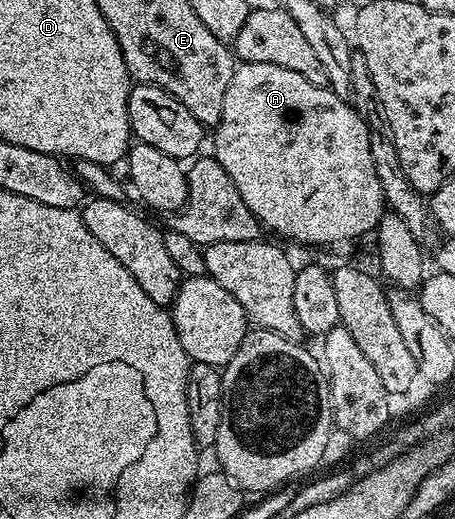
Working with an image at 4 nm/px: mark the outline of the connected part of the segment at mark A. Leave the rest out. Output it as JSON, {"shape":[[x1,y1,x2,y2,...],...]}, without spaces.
{"shape":[[239,62,232,73,232,81,228,81,228,93,224,93,224,113,218,126,213,128,212,135,214,135,212,158,220,164,224,173,228,173,228,177,232,177,232,185,236,185,240,197,244,197,244,205,248,205,250,212,258,218,267,232,275,231,276,234,283,235,294,243,311,243,314,247,320,246,321,243,342,243,345,239,358,239,369,231,371,234,387,210,386,198,380,180,376,177,376,165,372,165,368,125,364,125,360,113,329,87,312,85,312,81,300,77,300,73,292,73,292,69,280,69,280,65,267,63]]}

